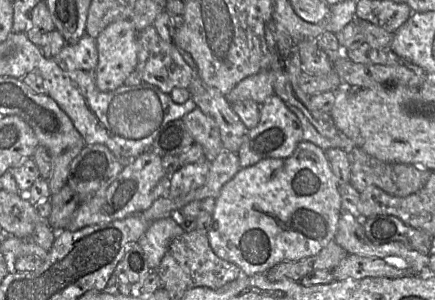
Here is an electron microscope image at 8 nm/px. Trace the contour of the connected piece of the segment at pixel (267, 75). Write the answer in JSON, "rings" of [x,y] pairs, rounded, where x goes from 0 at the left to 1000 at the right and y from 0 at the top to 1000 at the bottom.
{"rings":[[[621,227],[561,260],[517,323],[529,347],[549,333],[577,330],[600,350],[630,313],[628,280],[630,250]]]}

